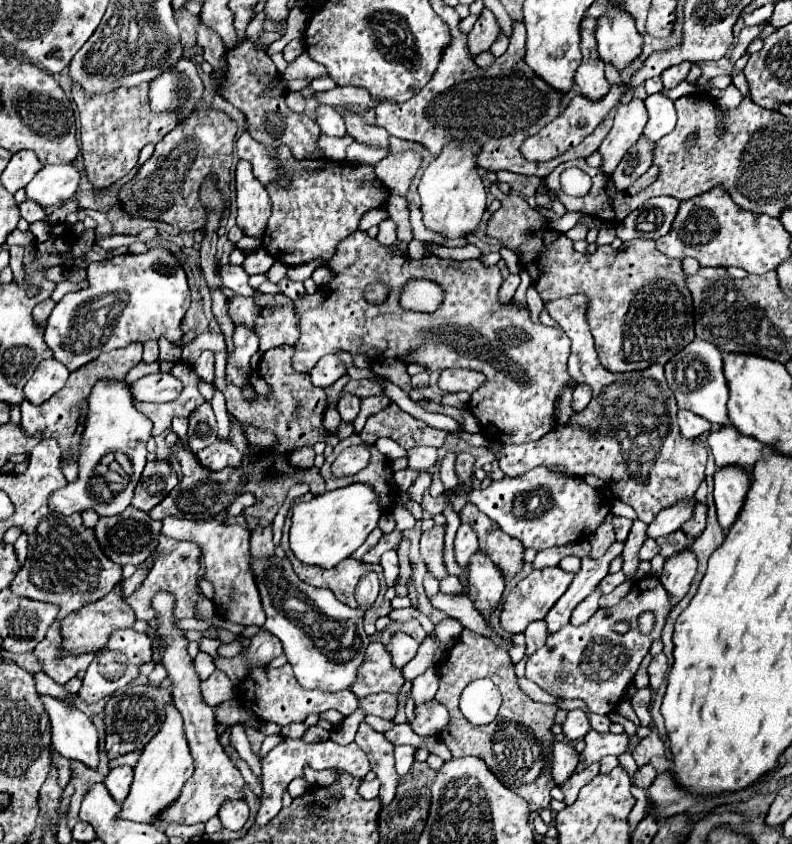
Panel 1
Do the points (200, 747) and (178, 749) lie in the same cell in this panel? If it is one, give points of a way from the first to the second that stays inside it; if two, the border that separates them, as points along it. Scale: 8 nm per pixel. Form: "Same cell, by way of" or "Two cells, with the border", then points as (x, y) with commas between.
Two cells, with the border (191, 776), (194, 772), (194, 760), (191, 756), (189, 743), (185, 738), (183, 721)

